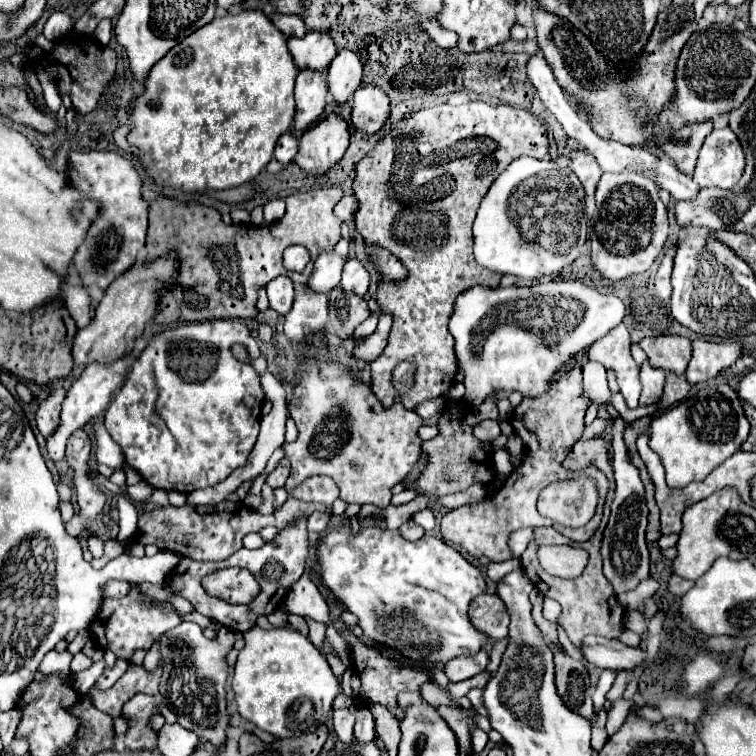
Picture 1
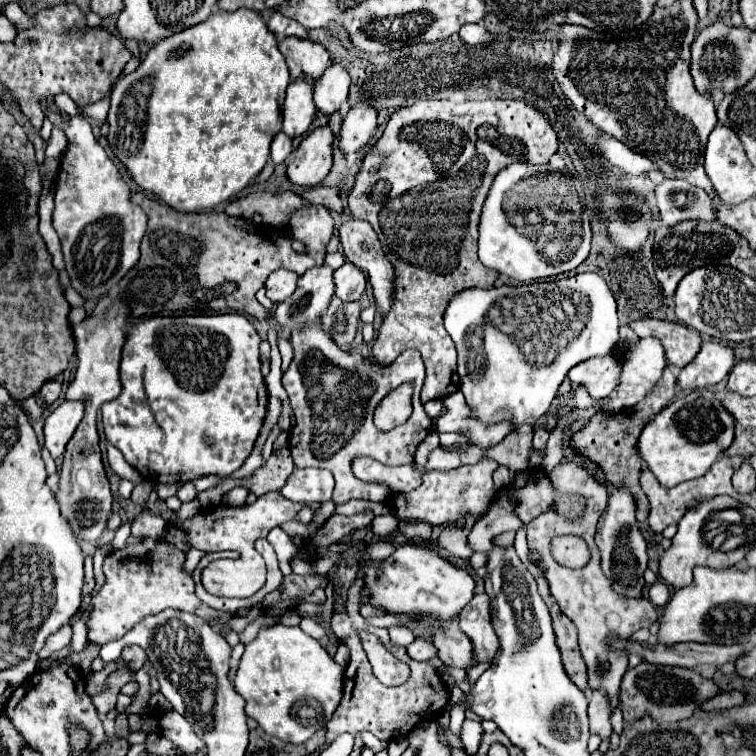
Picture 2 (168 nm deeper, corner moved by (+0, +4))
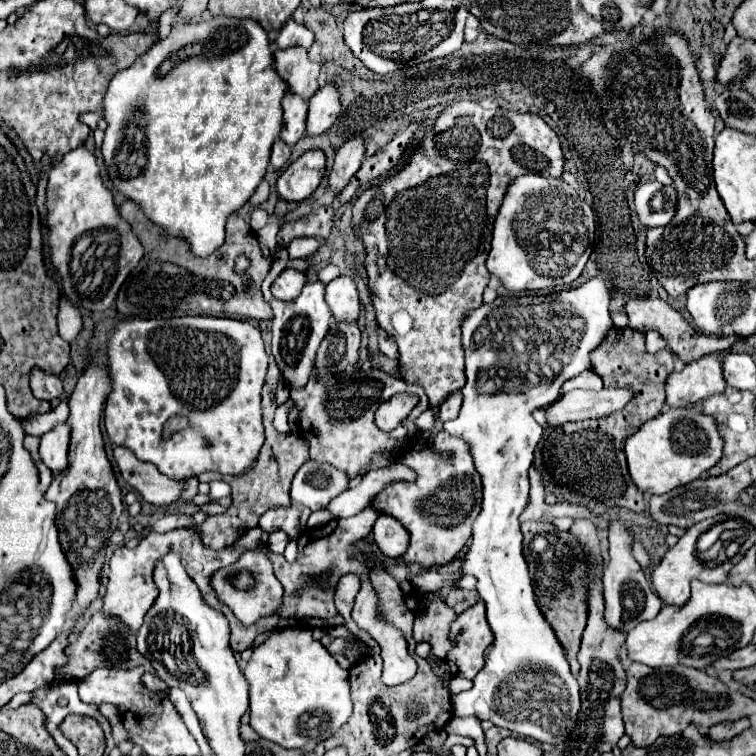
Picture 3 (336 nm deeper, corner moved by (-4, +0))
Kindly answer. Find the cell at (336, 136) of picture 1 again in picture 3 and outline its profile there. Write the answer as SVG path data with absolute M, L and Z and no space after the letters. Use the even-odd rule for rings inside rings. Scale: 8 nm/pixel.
M308 150L296 162L292 162L278 178L276 192L278 200L284 202L302 202L306 200L320 184L324 176L326 158L322 150Z

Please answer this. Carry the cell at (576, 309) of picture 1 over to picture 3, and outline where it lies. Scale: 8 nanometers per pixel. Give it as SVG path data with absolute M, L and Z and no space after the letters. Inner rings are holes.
M592 278L580 288L564 290L550 296L498 296L492 304L482 304L462 322L462 348L466 360L466 386L462 388L464 402L456 420L444 422L442 430L468 442L474 466L482 476L484 500L482 512L472 526L472 544L464 554L464 564L448 574L426 572L412 578L412 584L420 592L438 592L444 586L458 586L462 576L472 574L476 578L476 590L486 604L486 620L496 636L494 644L484 654L484 668L474 678L474 688L452 696L456 716L476 716L490 720L500 728L518 732L524 738L536 742L560 744L568 740L568 734L576 726L580 710L580 688L564 658L562 646L542 616L532 582L528 576L528 564L522 556L522 530L518 516L528 506L528 468L532 464L534 448L542 436L542 426L534 422L532 410L546 408L556 402L560 388L568 378L574 378L582 370L590 368L590 352L602 342L610 328L610 292L602 278Z

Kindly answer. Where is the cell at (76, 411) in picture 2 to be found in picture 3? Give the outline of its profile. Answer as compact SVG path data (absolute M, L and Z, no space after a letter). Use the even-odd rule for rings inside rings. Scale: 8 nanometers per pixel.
M66 424L56 426L52 432L44 434L40 438L40 458L42 462L56 474L66 468L66 458L68 458L68 434L70 428Z

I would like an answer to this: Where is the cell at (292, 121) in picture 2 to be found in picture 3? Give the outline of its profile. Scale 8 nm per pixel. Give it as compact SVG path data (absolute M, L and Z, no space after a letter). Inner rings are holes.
M286 92L286 96L282 98L282 110L284 110L284 130L280 132L280 140L284 140L288 146L294 146L304 136L308 106L300 96Z

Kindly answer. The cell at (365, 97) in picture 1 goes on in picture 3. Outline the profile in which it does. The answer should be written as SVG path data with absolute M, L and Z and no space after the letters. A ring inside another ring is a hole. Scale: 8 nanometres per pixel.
M350 138L336 150L334 166L328 176L328 190L334 194L334 198L344 190L350 178L358 172L362 160L364 160L364 140L362 138Z

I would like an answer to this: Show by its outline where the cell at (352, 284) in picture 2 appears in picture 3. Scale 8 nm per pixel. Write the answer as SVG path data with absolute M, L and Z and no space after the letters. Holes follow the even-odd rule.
M338 276L326 286L324 298L332 310L332 318L336 322L354 322L360 314L360 300L354 280L348 276Z

